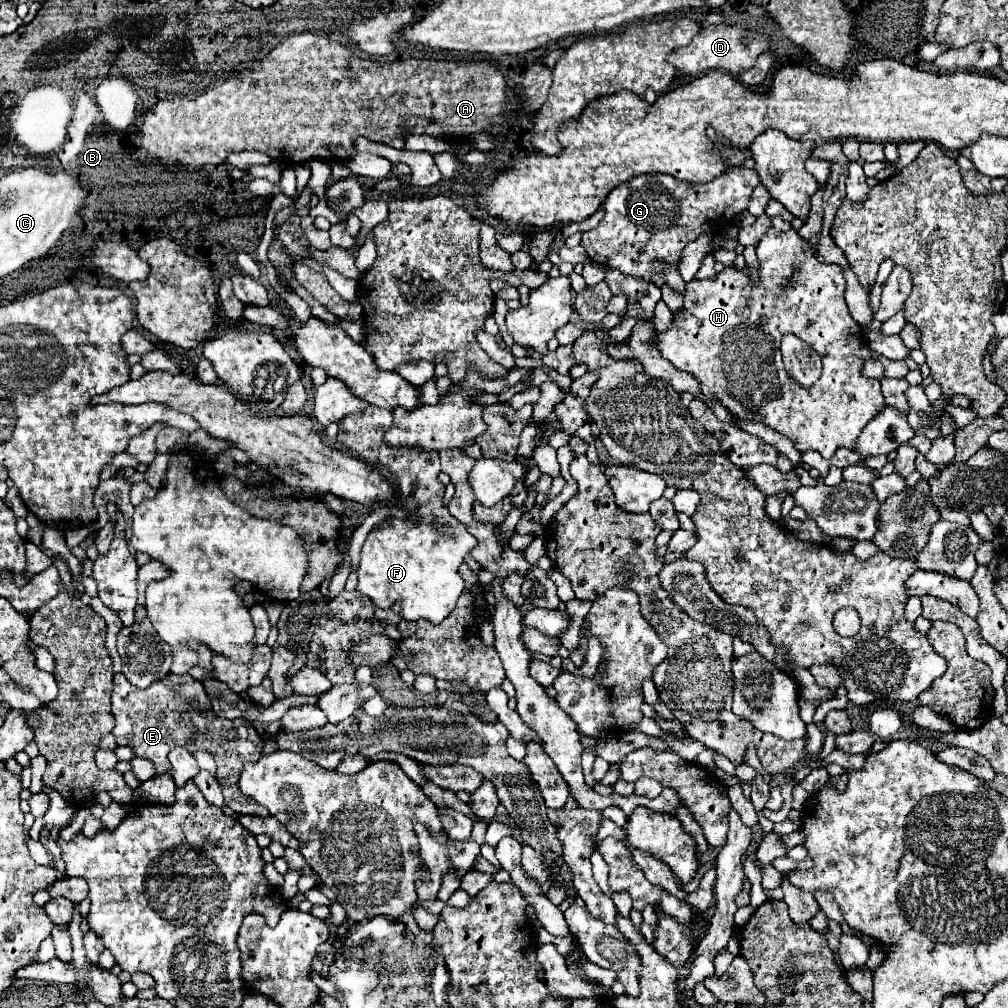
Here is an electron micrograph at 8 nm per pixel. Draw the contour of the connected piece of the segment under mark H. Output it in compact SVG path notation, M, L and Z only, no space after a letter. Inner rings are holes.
M770 228L770 230L762 236L762 240L756 244L756 256L758 256L758 278L760 278L756 288L750 286L750 270L748 270L748 266L744 266L742 270L736 268L736 266L726 266L726 268L724 268L722 272L718 272L712 280L692 280L692 282L688 282L688 284L686 284L686 292L684 292L684 310L674 316L674 328L668 330L668 332L662 332L662 334L658 336L658 338L660 338L658 348L660 348L660 352L662 352L662 356L664 356L668 362L672 362L678 370L682 370L682 372L688 370L690 374L696 376L696 380L698 380L698 384L700 384L702 398L704 398L704 402L706 402L708 406L712 406L714 402L720 402L720 404L728 410L728 414L732 416L732 420L736 420L736 422L748 422L748 420L752 420L752 422L762 422L762 424L766 424L768 428L772 428L772 430L784 434L784 436L796 446L798 452L816 450L816 452L820 452L824 458L830 458L830 456L832 456L838 448L842 448L842 446L844 446L844 448L852 448L852 446L856 444L856 438L860 436L860 432L866 428L866 424L868 424L876 414L880 414L880 412L884 410L884 406L886 406L886 404L884 404L882 390L880 390L880 380L870 380L870 378L864 378L864 376L860 374L860 364L864 364L866 360L870 360L870 354L874 354L874 352L872 352L870 346L862 340L862 334L858 332L858 330L862 330L862 328L860 328L860 324L858 324L856 320L852 320L852 316L850 316L850 312L848 312L848 306L846 306L846 300L844 300L846 280L844 280L844 276L842 276L842 268L836 266L836 264L822 264L822 262L818 262L818 260L814 258L814 254L812 254L812 246L810 246L804 238L800 238L796 230L778 232L778 230ZM686 314L696 314L688 326L686 326ZM784 334L794 334L794 336L802 338L806 344L814 346L814 350L822 356L824 370L822 370L822 376L818 378L816 384L804 388L804 386L794 384L794 380L788 376L788 372L786 372L786 368L784 368L784 364L782 364L782 356L780 356L780 340L782 340Z

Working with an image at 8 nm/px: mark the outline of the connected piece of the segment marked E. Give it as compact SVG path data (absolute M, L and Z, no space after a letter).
M114 674L114 690L112 690L112 714L116 726L112 730L118 746L130 746L136 756L154 762L158 774L170 770L168 752L176 746L186 748L188 752L208 750L218 762L216 780L224 786L224 802L238 814L250 814L266 818L270 812L246 798L238 788L238 778L248 760L258 760L262 756L264 744L256 728L248 720L222 720L214 714L208 704L208 696L204 692L202 682L192 676L166 676L146 690L132 686L124 674Z

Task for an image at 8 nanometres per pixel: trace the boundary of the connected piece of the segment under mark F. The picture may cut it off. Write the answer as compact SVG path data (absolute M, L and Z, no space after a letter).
M368 406L360 414L348 414L342 420L338 440L350 454L366 460L374 466L388 468L398 478L400 496L406 498L412 512L410 518L418 520L386 520L384 526L376 526L360 553L358 566L358 592L368 596L378 608L388 610L394 602L400 602L400 616L406 620L426 618L430 622L442 622L456 606L462 594L462 578L458 574L464 556L476 546L476 538L466 532L466 526L458 522L442 504L444 484L438 480L440 458L434 450L422 448L392 448L384 442L384 432L390 424L390 410Z

